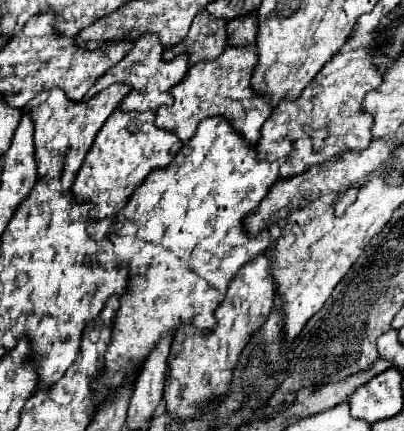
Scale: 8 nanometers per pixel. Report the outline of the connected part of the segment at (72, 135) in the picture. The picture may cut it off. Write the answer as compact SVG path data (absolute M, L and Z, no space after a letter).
M113 83L111 87L99 91L95 97L91 97L89 101L71 101L71 99L65 97L65 91L59 89L59 87L53 87L49 91L41 91L39 95L35 95L31 99L31 103L25 105L23 109L31 113L33 123L35 123L35 159L37 159L39 177L45 175L45 171L49 169L51 157L65 151L67 159L65 159L61 183L63 183L65 191L69 191L87 151L93 145L93 139L95 139L97 131L103 127L103 123L113 113L113 109L119 107L119 103L125 99L129 89L131 89L129 85Z

